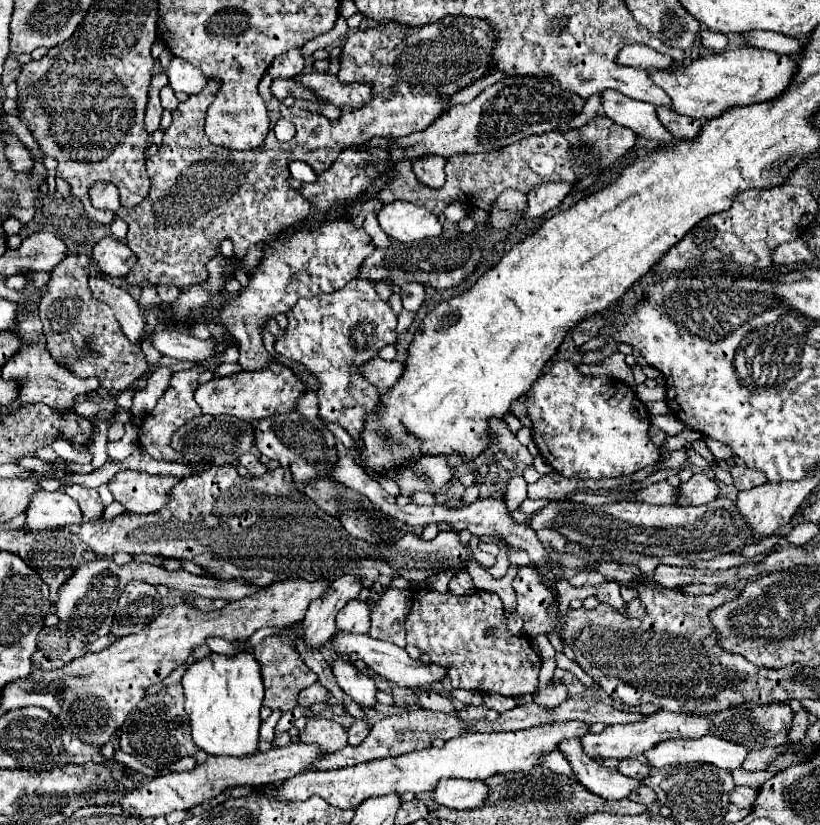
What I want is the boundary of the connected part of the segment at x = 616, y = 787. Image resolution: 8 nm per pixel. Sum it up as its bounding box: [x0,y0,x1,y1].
[559,738,643,800]

